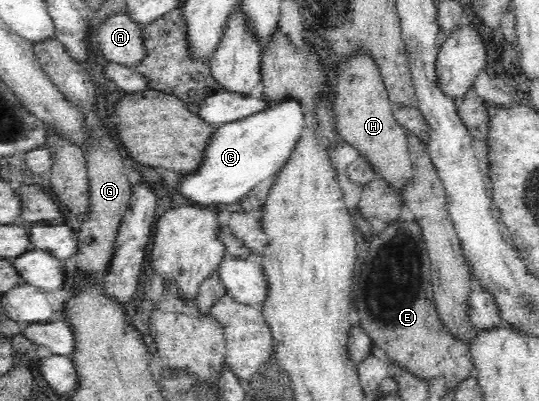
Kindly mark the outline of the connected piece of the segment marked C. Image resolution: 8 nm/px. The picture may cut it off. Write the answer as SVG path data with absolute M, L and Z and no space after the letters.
M292 95L281 99L272 99L265 109L240 117L238 120L224 121L215 127L214 134L204 150L204 163L194 174L183 175L172 187L176 187L176 191L180 191L182 196L192 203L200 205L233 203L246 196L252 189L259 187L259 182L287 164L292 151L300 140L304 122L302 101Z

